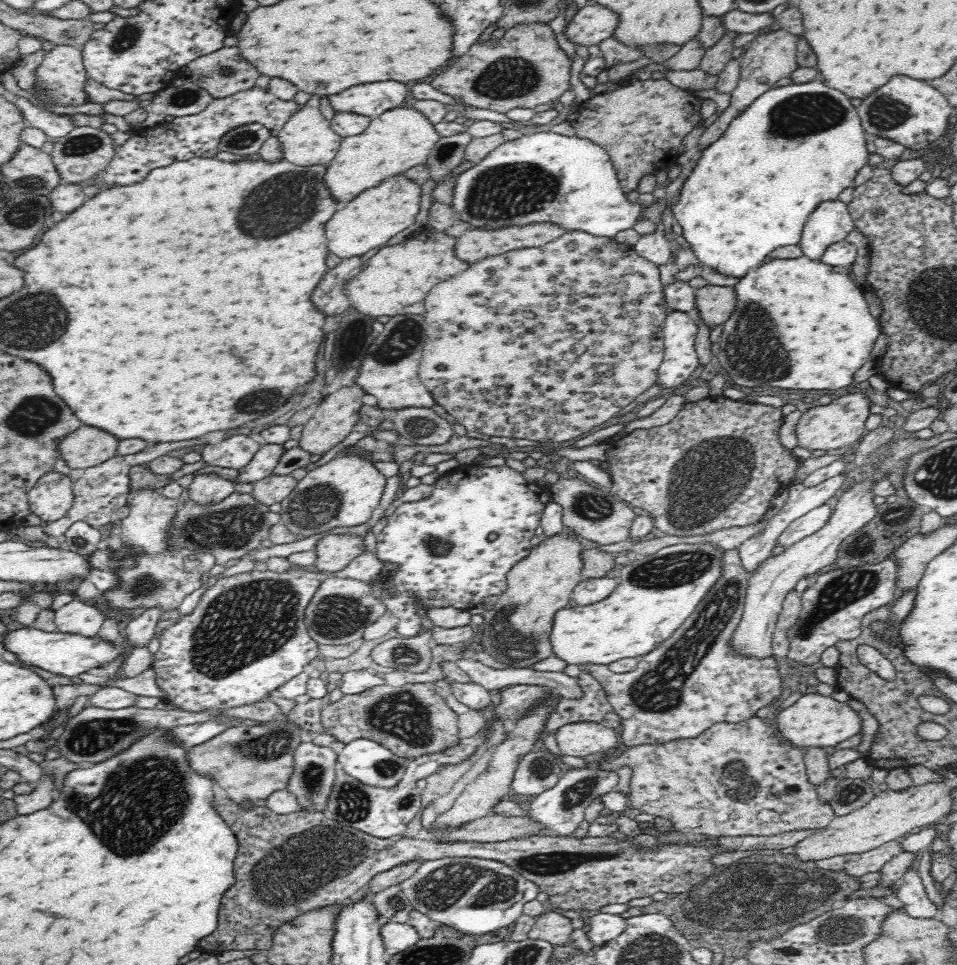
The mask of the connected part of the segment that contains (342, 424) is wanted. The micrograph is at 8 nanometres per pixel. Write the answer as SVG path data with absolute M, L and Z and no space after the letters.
M352 385L350 388L340 388L334 394L330 394L319 404L314 416L306 422L301 432L299 446L310 455L324 455L336 445L341 443L353 431L354 426L360 421L360 410L363 408L362 397L366 395L360 385Z

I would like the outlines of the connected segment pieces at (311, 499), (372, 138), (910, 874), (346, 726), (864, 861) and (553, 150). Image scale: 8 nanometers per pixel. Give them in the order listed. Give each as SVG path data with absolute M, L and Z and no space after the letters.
M336 456L324 466L315 467L307 472L302 480L297 481L294 490L281 502L280 521L281 527L287 528L295 535L300 534L304 538L322 534L338 527L354 527L364 524L372 518L374 509L380 504L386 477L374 467L372 462L366 461L362 456Z
M409 106L391 108L372 118L364 132L341 140L336 156L326 164L324 186L340 205L348 203L360 192L403 174L412 166L425 164L439 138L434 124L421 112Z
M915 864L902 878L902 886L895 891L895 900L908 915L916 918L939 917L940 913L926 894L924 884L916 870Z
M408 683L404 686L392 687L390 685L374 686L360 694L344 695L338 702L324 706L322 710L322 724L326 734L331 734L337 741L348 744L357 738L368 738L391 750L396 756L402 758L435 757L438 752L456 746L462 738L458 731L458 715L452 711L444 697L436 693L433 683Z
M895 839L868 852L850 854L844 859L843 870L853 878L859 878L868 873L879 872L884 864L887 864L902 851L900 839Z
M534 132L515 140L504 141L480 162L456 178L451 206L458 220L470 224L470 228L506 228L506 226L526 226L536 222L557 224L567 231L581 230L594 236L614 237L622 230L633 228L636 221L650 219L658 224L665 199L655 198L652 204L641 206L626 199L608 153L595 142L554 132Z

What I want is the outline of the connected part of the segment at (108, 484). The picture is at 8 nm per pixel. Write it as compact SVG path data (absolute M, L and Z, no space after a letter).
M203 439L183 440L176 443L159 443L156 446L148 446L148 448L136 454L117 455L114 458L110 458L110 460L106 460L103 464L84 469L83 475L72 484L74 500L70 510L63 518L56 520L54 523L46 524L44 533L47 533L48 536L62 539L63 534L70 529L70 526L74 522L79 521L86 522L94 529L104 527L111 522L112 512L122 508L129 502L131 494L129 470L133 466L146 465L160 456L168 455L169 452L174 450L203 444L205 444Z

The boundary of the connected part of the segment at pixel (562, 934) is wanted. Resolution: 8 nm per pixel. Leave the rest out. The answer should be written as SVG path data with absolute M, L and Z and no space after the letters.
M555 909L536 917L536 924L528 932L528 939L546 941L554 947L560 947L571 940L574 931L571 920Z

